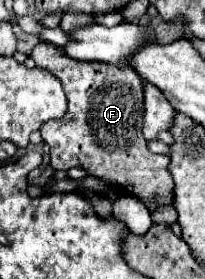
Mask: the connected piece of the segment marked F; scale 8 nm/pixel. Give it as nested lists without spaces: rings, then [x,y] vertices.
[[[43,42],[35,46],[31,58],[37,68],[61,80],[69,102],[69,110],[61,120],[51,120],[41,126],[43,142],[51,148],[51,168],[85,168],[89,176],[139,198],[149,212],[153,212],[155,206],[163,206],[163,186],[167,186],[163,162],[169,162],[169,156],[151,154],[141,134],[143,80],[139,74],[125,64],[77,62],[63,56],[57,46]]]

